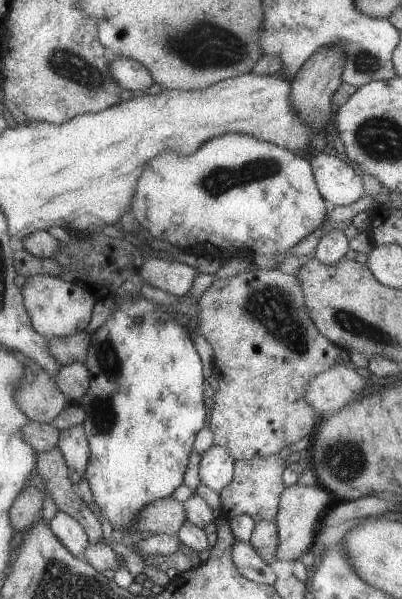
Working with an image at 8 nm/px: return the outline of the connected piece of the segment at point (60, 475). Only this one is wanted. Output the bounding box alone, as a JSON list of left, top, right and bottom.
[35,447,104,543]

